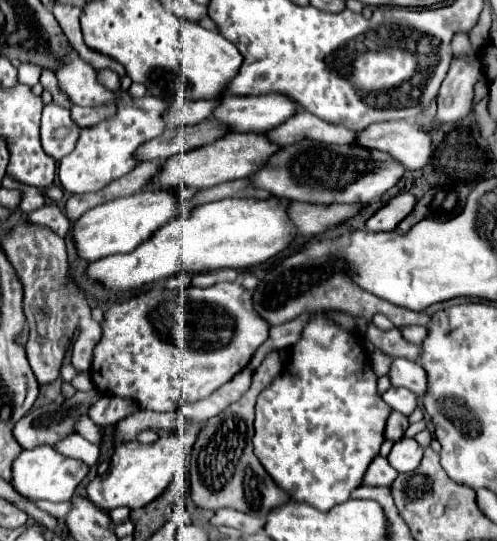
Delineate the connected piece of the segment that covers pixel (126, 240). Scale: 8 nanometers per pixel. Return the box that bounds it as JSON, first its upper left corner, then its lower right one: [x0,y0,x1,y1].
[73,187,195,261]

